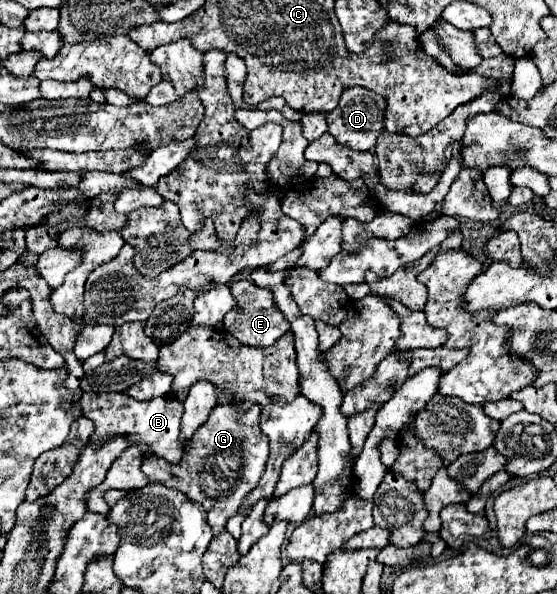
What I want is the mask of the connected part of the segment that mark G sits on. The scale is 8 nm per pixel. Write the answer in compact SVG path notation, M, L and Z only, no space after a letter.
M234 403L216 405L208 423L196 431L184 449L180 463L168 463L156 455L146 455L142 471L148 483L164 483L170 489L182 491L190 501L196 501L208 513L208 523L218 535L226 521L236 515L244 497L258 483L268 459L268 437L260 431L260 411L256 403L248 411L240 411Z

